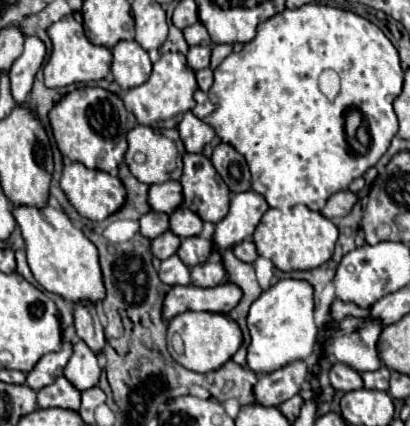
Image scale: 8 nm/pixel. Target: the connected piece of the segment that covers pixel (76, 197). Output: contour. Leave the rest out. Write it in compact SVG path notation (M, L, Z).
M72 161L64 163L60 187L62 187L64 195L68 197L68 201L72 203L72 207L82 217L92 219L92 221L104 221L106 217L116 213L122 207L122 203L126 201L126 189L116 175L110 175L104 171L90 171L82 163L72 163Z

